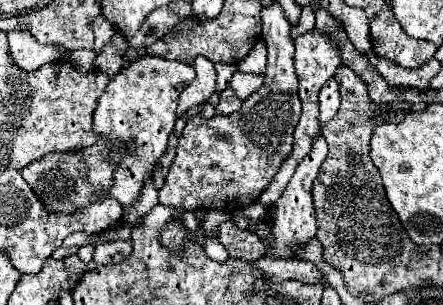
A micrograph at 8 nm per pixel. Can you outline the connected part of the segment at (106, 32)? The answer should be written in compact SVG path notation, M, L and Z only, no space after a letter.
M100 16L92 22L92 30L94 30L94 50L96 50L96 54L100 54L102 50L104 50L104 46L106 44L110 44L110 38L114 36L114 28L106 22L106 20L102 20Z

